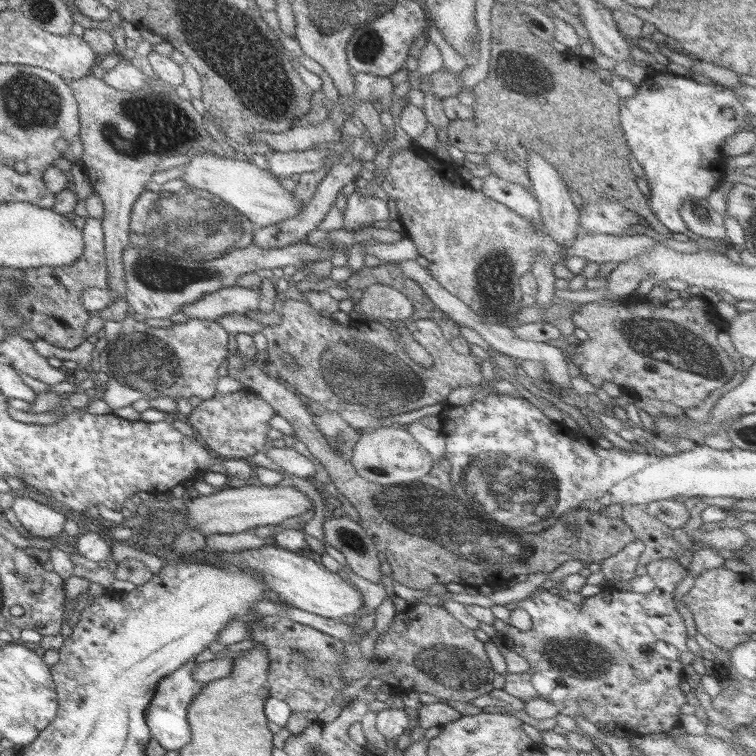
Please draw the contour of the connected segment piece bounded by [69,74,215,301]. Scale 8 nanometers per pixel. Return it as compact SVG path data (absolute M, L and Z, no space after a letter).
M94 74L69 82L79 110L83 154L80 164L104 204L102 221L105 240L105 260L108 270L107 289L112 300L125 298L122 253L129 247L129 222L138 196L151 186L152 175L161 160L186 155L189 150L199 154L213 149L214 139L204 128L204 117L189 100L180 99L176 88L158 77L148 77L143 89L122 94Z

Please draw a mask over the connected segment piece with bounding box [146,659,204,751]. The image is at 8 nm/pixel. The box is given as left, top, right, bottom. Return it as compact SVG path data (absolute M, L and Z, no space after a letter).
M188 660L176 672L164 676L156 686L152 700L146 711L146 722L151 735L166 751L176 751L188 745L192 732L187 719L187 708L191 705L194 696L202 691L203 684L198 684L192 678L192 671L198 667L198 660Z

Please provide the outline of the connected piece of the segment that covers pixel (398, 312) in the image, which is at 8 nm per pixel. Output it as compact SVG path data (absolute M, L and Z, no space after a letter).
M370 285L356 302L370 320L394 325L406 323L413 313L412 301L399 290L386 285Z

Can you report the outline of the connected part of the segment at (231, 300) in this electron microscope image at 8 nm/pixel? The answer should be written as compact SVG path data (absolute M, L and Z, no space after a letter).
M237 284L206 293L196 302L184 305L181 311L190 319L216 321L228 314L247 316L258 310L258 304L260 290L244 288Z

